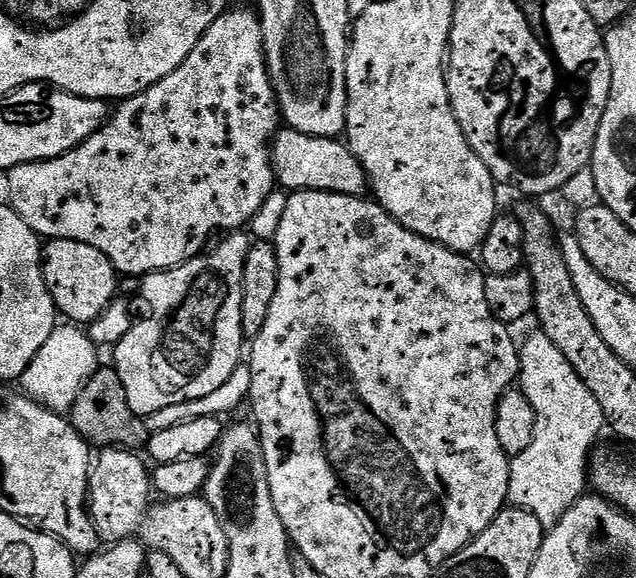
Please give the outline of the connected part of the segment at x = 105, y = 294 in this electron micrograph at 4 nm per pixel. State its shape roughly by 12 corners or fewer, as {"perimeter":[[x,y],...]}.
{"perimeter":[[78,240],[43,247],[44,279],[69,323],[118,296],[114,264]]}

